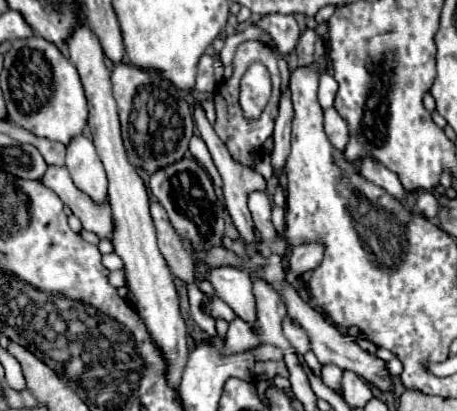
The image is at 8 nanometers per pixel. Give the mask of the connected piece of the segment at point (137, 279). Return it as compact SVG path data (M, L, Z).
M81 24L75 28L73 36L67 40L67 54L71 58L71 64L77 68L81 76L87 104L89 104L89 128L93 134L93 144L97 148L97 154L109 178L109 204L113 212L111 242L113 242L115 254L125 264L127 288L135 296L135 308L143 316L151 338L155 340L155 344L163 350L167 358L167 382L169 386L177 388L181 374L183 374L183 366L187 362L187 352L189 352L187 350L187 326L179 314L179 298L173 286L173 276L157 248L155 228L153 228L153 220L149 214L147 188L141 176L131 166L131 162L127 162L127 150L123 150L121 126L119 126L115 98L111 94L109 70L103 62L105 60L103 48L97 36L89 30L89 26Z

